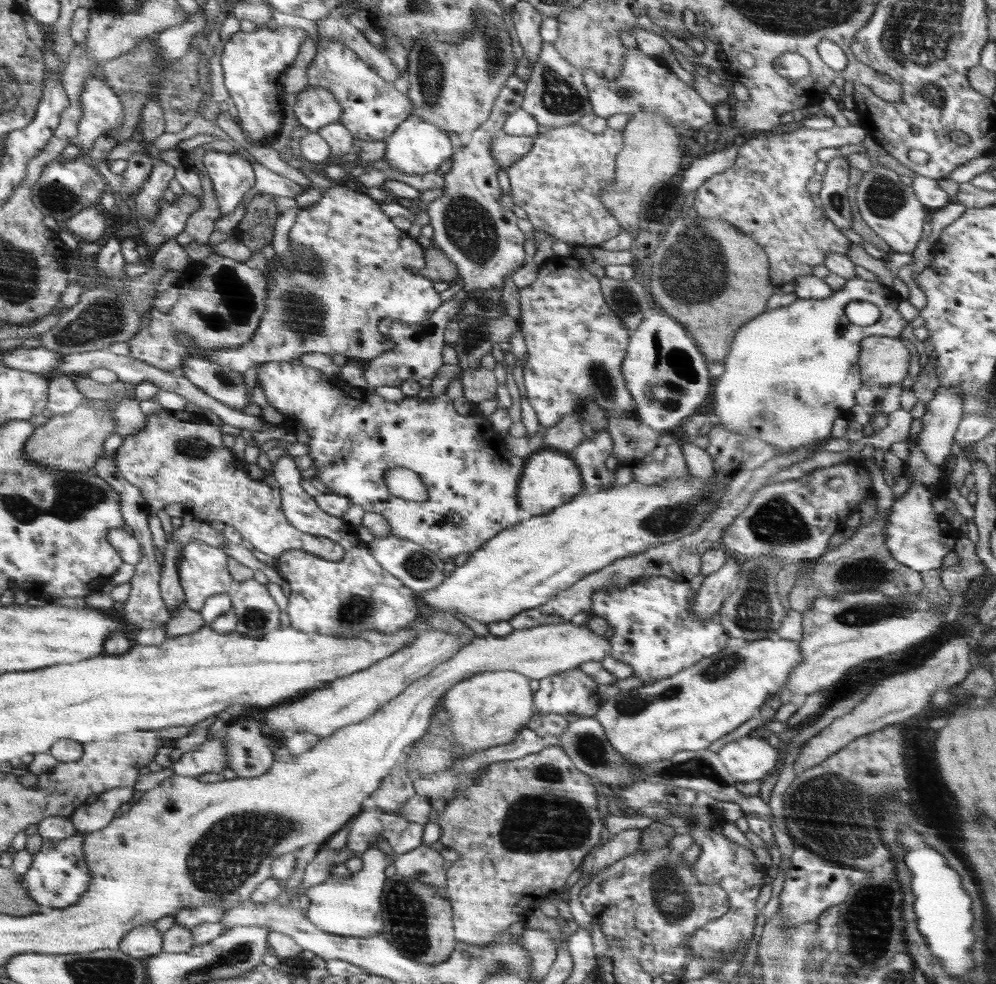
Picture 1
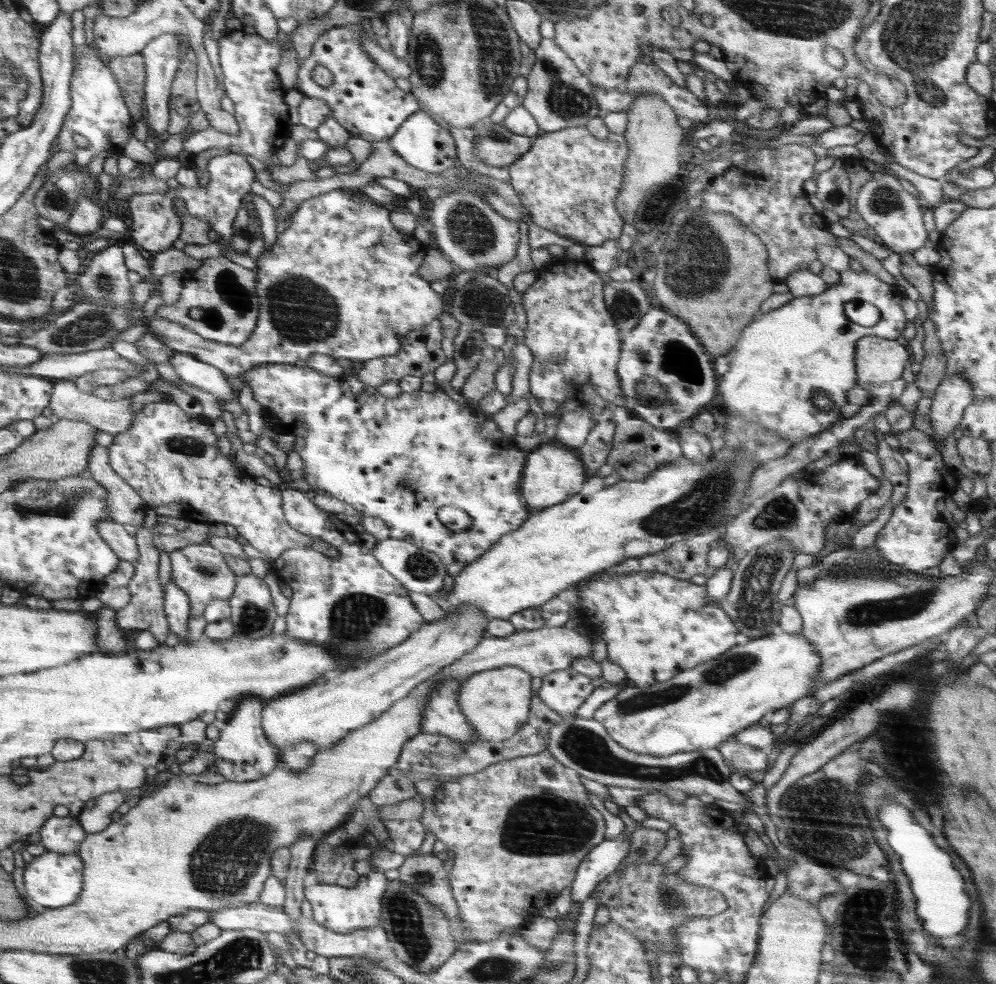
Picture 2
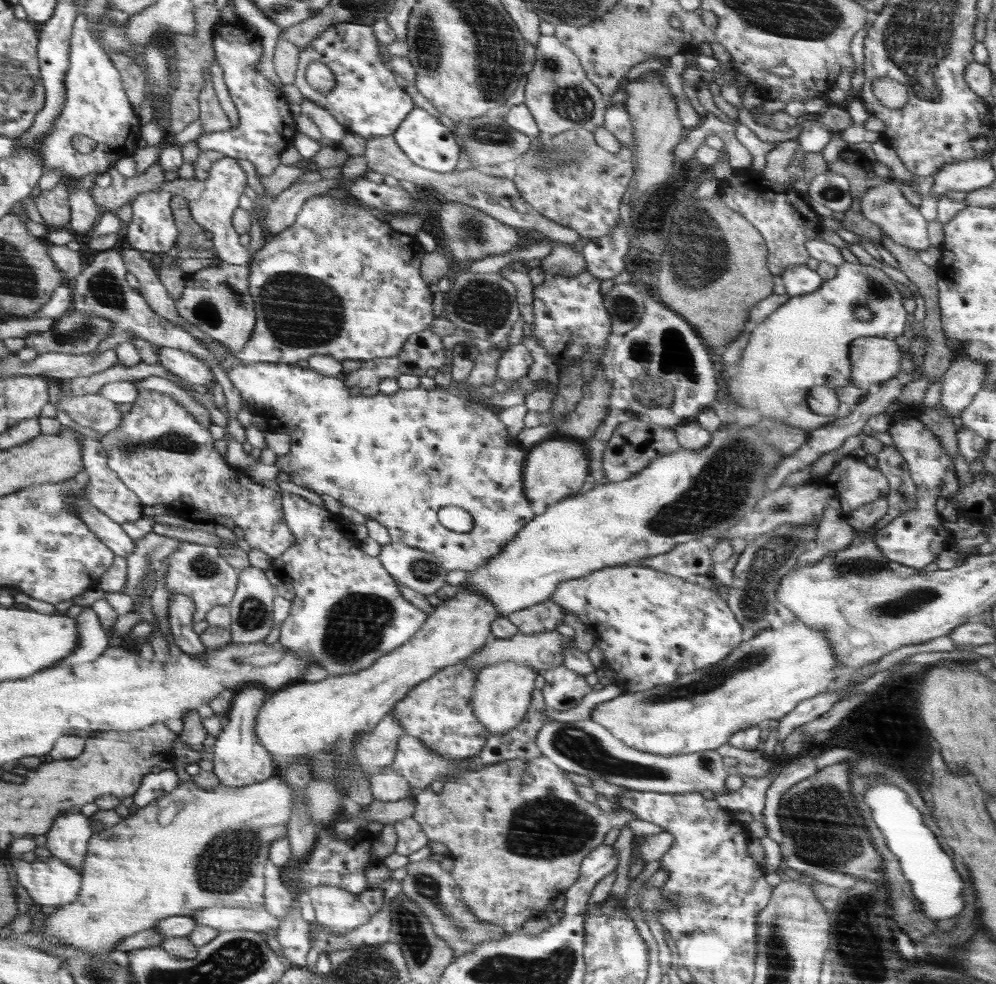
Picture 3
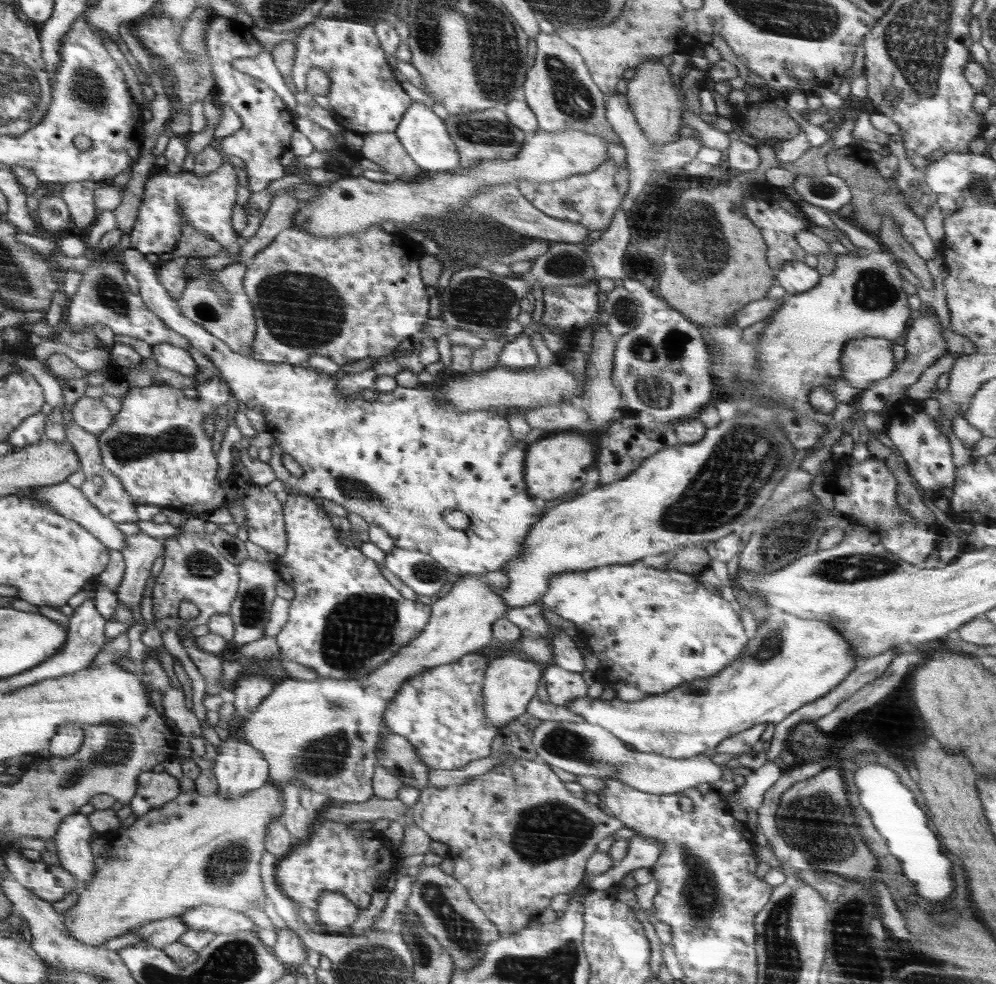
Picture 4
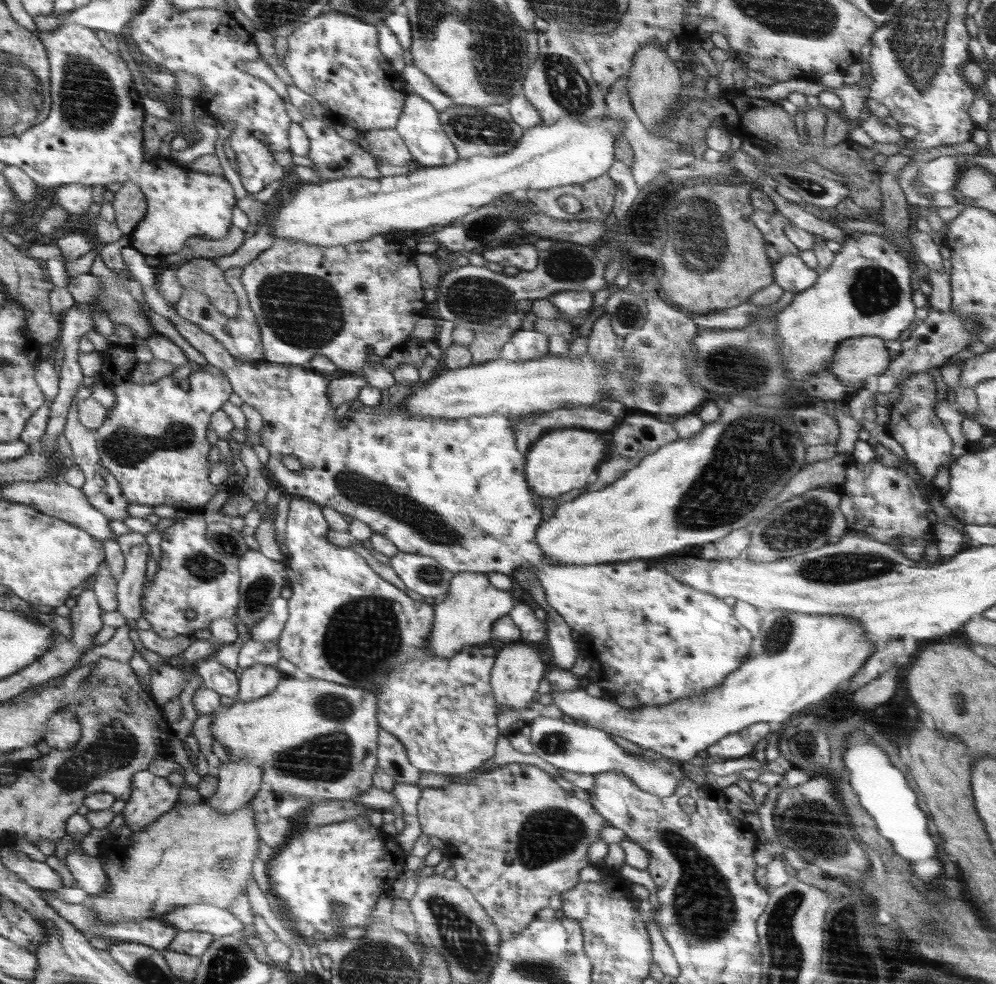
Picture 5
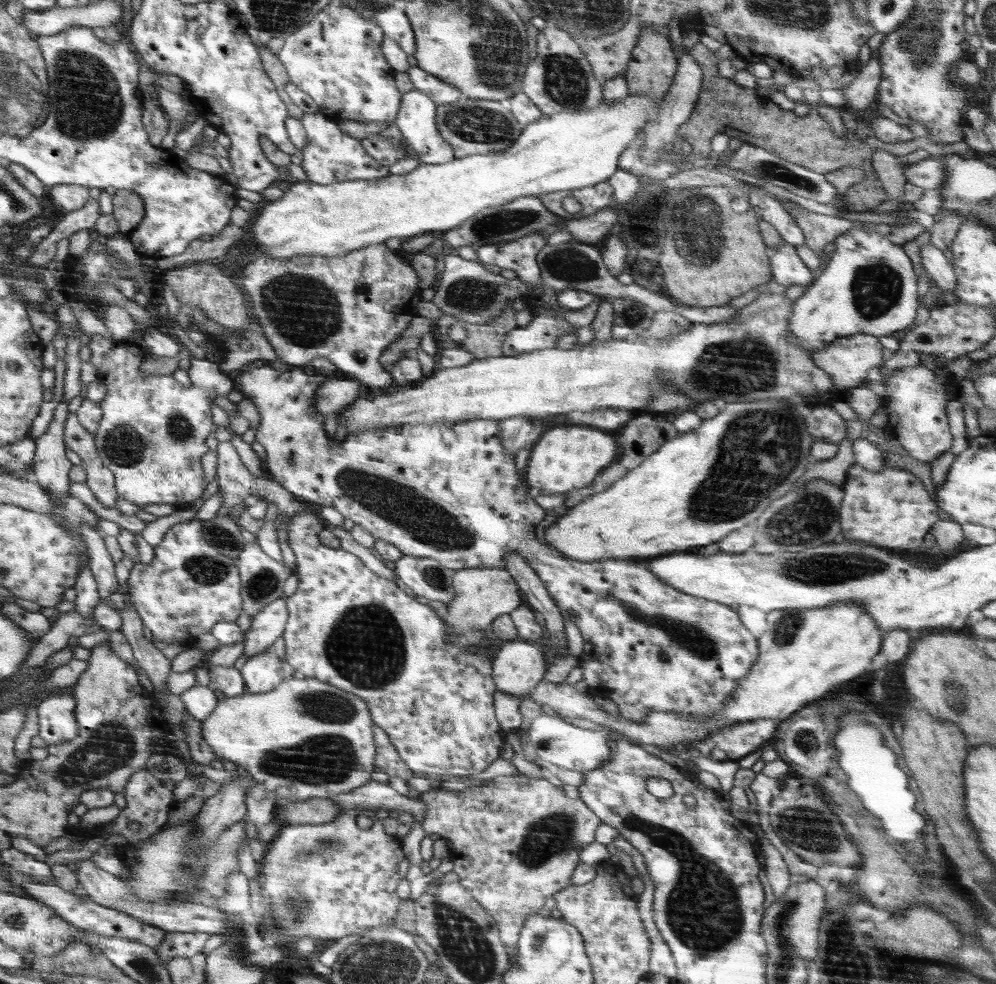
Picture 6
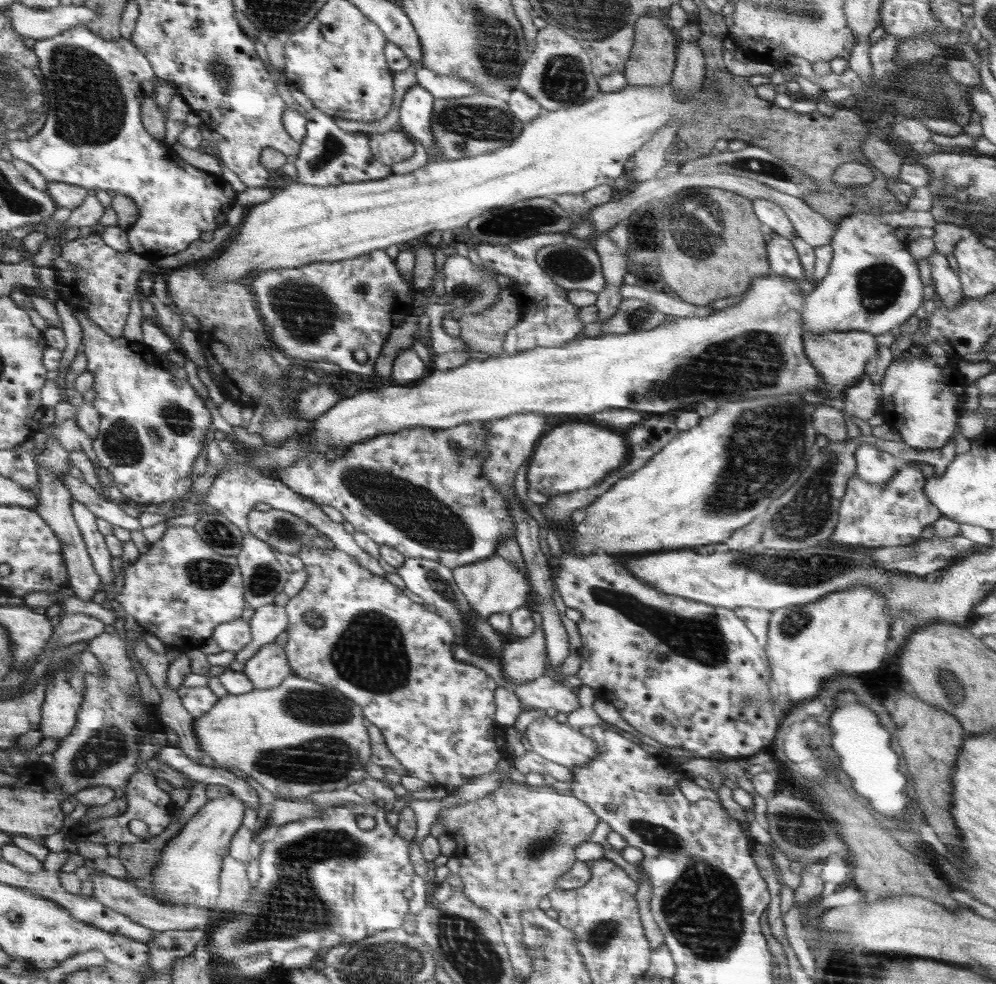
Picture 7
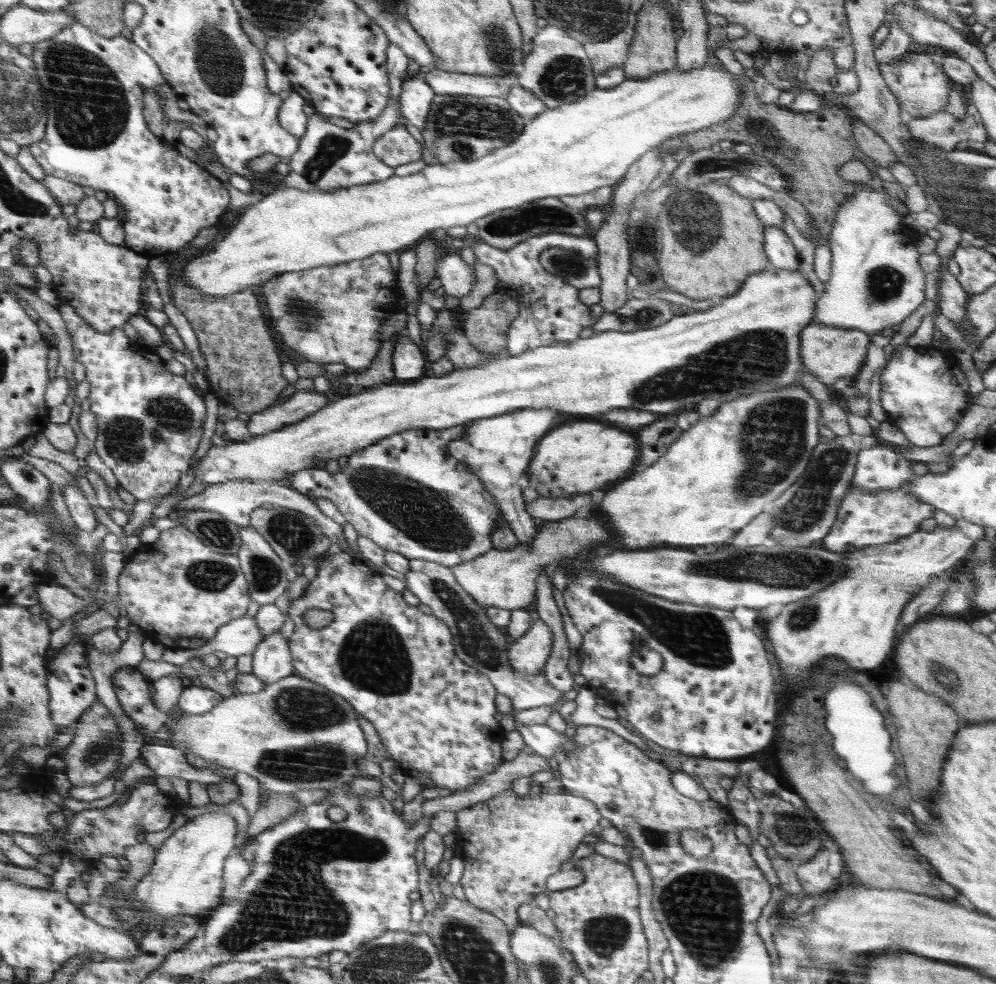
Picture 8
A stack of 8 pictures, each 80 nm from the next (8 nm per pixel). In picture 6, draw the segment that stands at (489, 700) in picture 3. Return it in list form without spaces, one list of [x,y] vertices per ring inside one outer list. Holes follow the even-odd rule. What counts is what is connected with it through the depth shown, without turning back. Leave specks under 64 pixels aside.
[[[534,641],[500,643],[493,668],[496,689],[518,698],[530,696],[546,672],[544,656]]]

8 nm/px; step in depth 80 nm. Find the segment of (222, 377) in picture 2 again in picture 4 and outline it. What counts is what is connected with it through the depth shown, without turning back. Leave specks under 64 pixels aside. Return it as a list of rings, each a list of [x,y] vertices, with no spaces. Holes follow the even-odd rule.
[[[162,343],[151,345],[153,357],[157,360],[160,367],[171,368],[193,377],[198,374],[202,368],[198,366],[190,356],[188,350],[174,346],[173,344]]]

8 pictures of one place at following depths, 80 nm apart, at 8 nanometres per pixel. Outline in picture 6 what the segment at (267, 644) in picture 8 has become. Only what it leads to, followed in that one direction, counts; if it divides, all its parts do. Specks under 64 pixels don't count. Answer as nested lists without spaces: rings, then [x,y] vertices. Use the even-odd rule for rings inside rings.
[[[264,651],[251,657],[242,670],[246,694],[264,694],[276,689],[290,674],[285,662],[274,654]]]

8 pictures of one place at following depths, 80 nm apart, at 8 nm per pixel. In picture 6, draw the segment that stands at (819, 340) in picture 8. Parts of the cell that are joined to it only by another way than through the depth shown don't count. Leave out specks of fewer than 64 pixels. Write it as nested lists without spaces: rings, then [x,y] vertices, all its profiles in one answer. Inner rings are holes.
[[[866,333],[840,337],[819,351],[811,354],[813,363],[827,372],[835,386],[842,390],[851,390],[864,384],[864,379],[870,368],[879,367],[888,357],[885,348],[878,341],[878,337]]]

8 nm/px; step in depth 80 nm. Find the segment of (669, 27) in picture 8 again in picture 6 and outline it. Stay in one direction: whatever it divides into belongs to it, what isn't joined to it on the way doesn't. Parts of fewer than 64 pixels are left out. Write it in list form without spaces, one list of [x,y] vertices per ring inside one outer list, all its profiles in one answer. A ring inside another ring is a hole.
[[[642,27],[632,49],[632,58],[628,63],[628,68],[622,76],[627,80],[630,93],[646,95],[656,104],[660,104],[675,78],[677,64],[678,61],[674,57],[669,37],[650,27]]]

